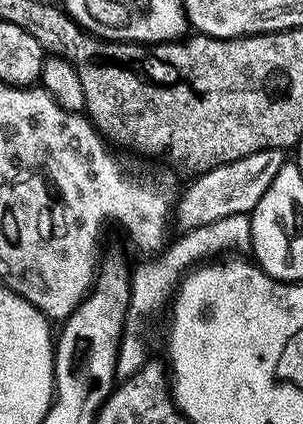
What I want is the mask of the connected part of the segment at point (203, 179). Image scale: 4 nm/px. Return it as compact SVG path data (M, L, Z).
M267 147L261 151L250 153L238 161L230 161L221 167L199 172L193 178L196 180L181 195L179 192L178 198L175 200L175 226L177 223L181 227L179 230L187 233L193 231L195 227L205 227L223 219L236 219L237 217L241 217L240 215L247 216L258 205L258 201L262 201L262 193L266 193L266 189L270 189L270 181L274 181L274 177L278 177L278 169L282 169L284 162L286 162L286 155L281 148Z

